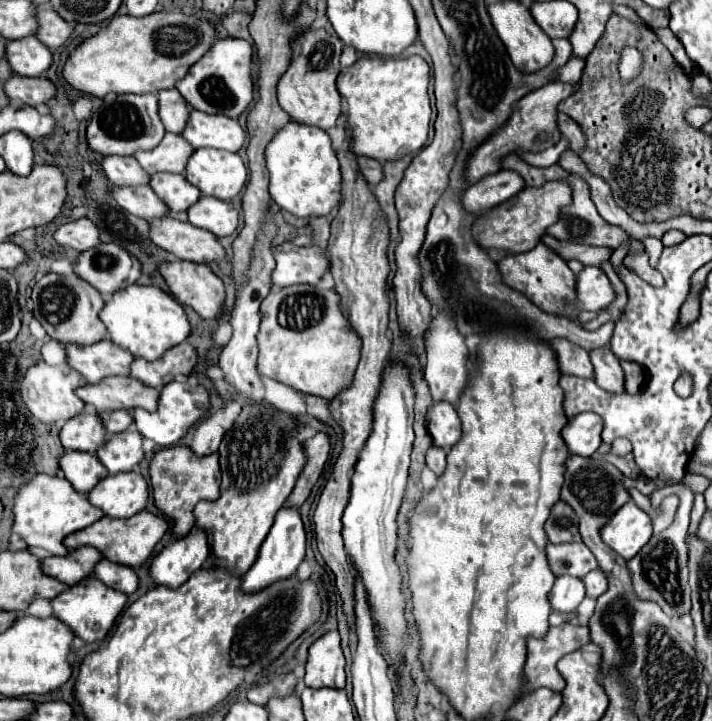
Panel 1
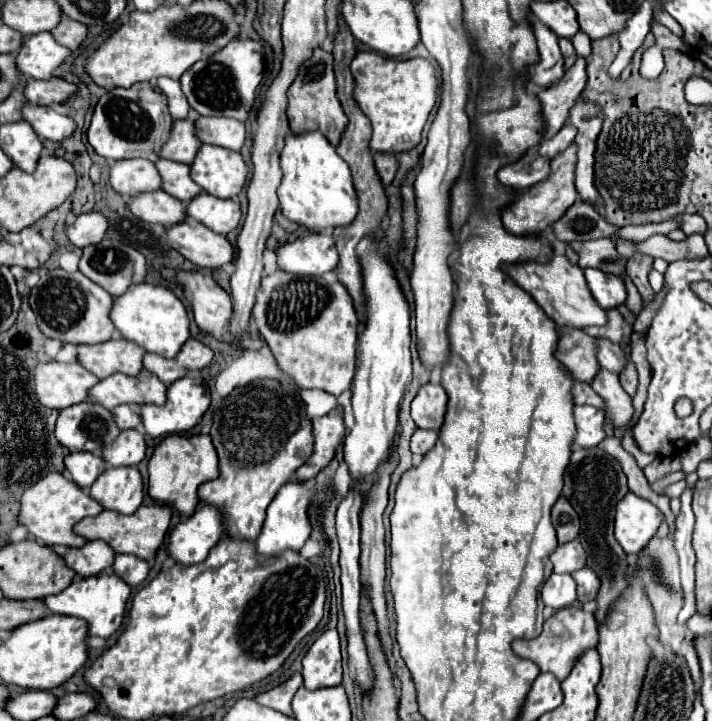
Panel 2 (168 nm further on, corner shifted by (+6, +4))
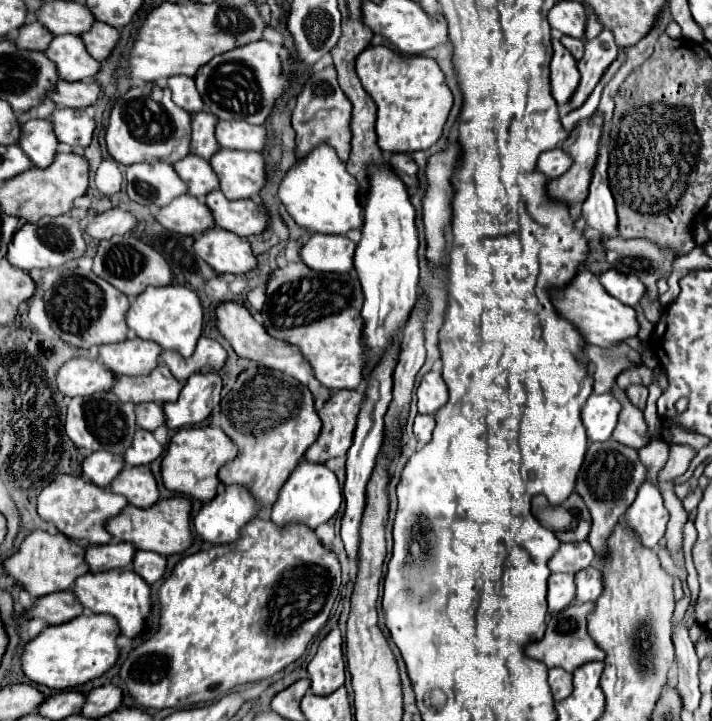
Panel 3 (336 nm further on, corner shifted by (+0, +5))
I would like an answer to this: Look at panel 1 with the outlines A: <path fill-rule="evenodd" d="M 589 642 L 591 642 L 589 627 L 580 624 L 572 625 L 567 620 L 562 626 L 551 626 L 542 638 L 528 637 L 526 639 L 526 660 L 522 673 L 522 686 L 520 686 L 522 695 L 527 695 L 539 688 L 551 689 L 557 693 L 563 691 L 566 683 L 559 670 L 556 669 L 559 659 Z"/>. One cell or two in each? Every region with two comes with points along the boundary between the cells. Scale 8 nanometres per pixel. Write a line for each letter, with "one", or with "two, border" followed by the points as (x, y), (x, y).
A: one

